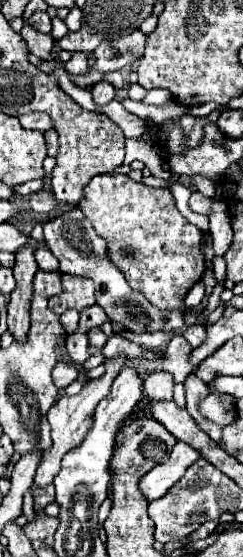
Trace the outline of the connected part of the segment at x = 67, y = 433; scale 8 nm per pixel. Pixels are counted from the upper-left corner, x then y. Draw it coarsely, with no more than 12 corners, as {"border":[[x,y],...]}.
{"border":[[125,357],[105,361],[105,375],[53,403],[47,413],[53,447],[35,487],[53,483],[67,451],[93,427],[95,407],[111,391]]}

